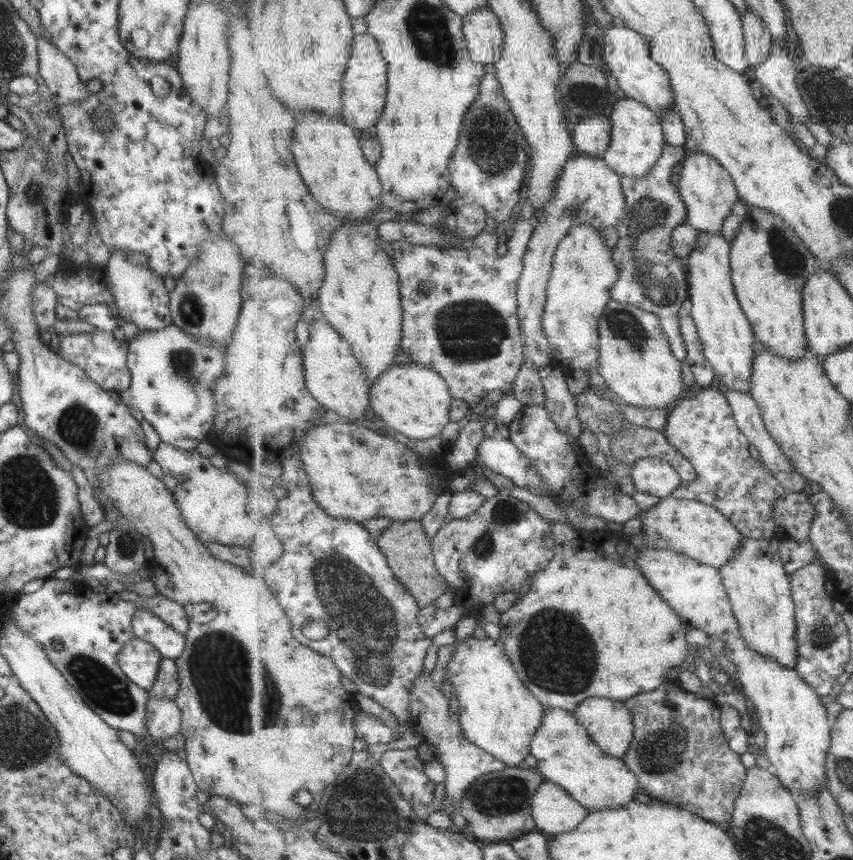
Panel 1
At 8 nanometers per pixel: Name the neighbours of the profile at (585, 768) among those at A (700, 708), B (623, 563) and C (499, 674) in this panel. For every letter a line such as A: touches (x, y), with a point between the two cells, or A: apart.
A: touches (632, 771)
B: touches (560, 707)
C: touches (537, 731)

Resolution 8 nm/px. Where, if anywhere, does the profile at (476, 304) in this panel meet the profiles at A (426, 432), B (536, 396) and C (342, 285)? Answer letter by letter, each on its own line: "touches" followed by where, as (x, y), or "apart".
A: touches (437, 372)
B: touches (518, 374)
C: touches (401, 298)

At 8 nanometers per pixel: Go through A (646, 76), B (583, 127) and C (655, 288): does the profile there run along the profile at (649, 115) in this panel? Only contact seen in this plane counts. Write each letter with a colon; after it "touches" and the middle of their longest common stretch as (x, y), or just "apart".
A: touches (644, 103)
B: touches (610, 136)
C: touches (651, 169)

